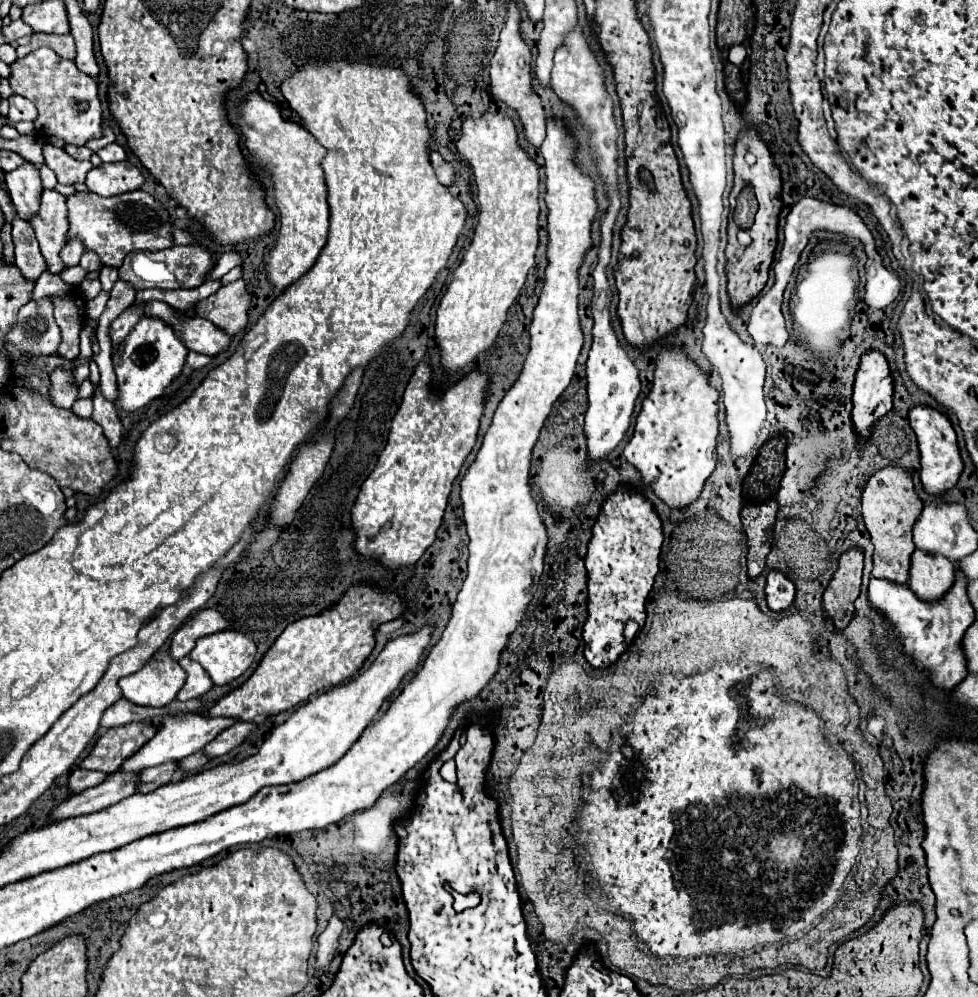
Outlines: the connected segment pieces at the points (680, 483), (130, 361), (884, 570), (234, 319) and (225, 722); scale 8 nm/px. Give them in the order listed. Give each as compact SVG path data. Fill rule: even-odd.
M680 346L662 348L656 358L654 384L648 396L642 400L642 410L636 418L634 436L624 448L628 462L640 470L642 480L652 486L652 490L670 506L684 508L698 498L706 478L716 468L716 438L718 438L718 398L720 392L710 386L710 376L700 370L700 366L682 352Z
M154 316L142 318L136 324L136 328L126 336L126 340L120 344L118 354L114 354L112 358L120 392L120 398L114 402L118 416L122 418L128 412L136 412L154 398L162 396L166 386L170 386L172 380L182 372L188 352L190 350L174 334L174 328L170 328L170 324Z
M886 466L874 472L862 492L862 518L874 542L874 570L872 576L886 578L898 584L908 582L910 556L914 552L912 526L918 520L924 504L914 492L912 472L898 466Z
M236 280L222 286L216 294L208 296L206 300L198 302L196 308L198 308L198 316L210 320L228 334L238 334L248 324L250 300L252 296L246 290L246 282Z
M182 714L182 716L174 716L174 718L164 718L162 728L158 730L158 734L144 744L142 750L136 752L136 756L128 758L120 770L126 772L140 772L142 768L150 768L150 766L158 766L164 764L168 760L182 760L198 750L204 748L204 744L208 744L210 740L214 740L214 736L218 736L218 732L234 726L234 722L240 720L228 720L228 718L208 718L208 716L200 716L200 714Z

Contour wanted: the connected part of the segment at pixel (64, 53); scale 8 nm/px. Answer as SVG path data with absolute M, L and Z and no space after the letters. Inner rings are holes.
M34 34L32 42L28 46L18 46L16 48L16 54L18 54L18 58L24 58L30 52L38 50L40 46L52 48L60 58L74 60L74 38L72 38L72 34L66 34L66 36L58 36L58 34Z

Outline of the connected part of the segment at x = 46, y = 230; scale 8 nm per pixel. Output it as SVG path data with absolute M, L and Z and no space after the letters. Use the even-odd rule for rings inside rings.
M44 190L40 212L32 218L32 226L36 232L36 238L40 242L40 250L46 258L48 272L60 274L66 270L66 264L60 258L60 250L66 246L66 214L64 214L66 198L58 194L56 190Z

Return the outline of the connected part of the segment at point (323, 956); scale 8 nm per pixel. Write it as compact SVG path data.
M332 916L328 928L318 936L318 946L316 946L316 968L328 968L332 962L336 948L338 948L338 936L342 932L342 920L338 916Z

